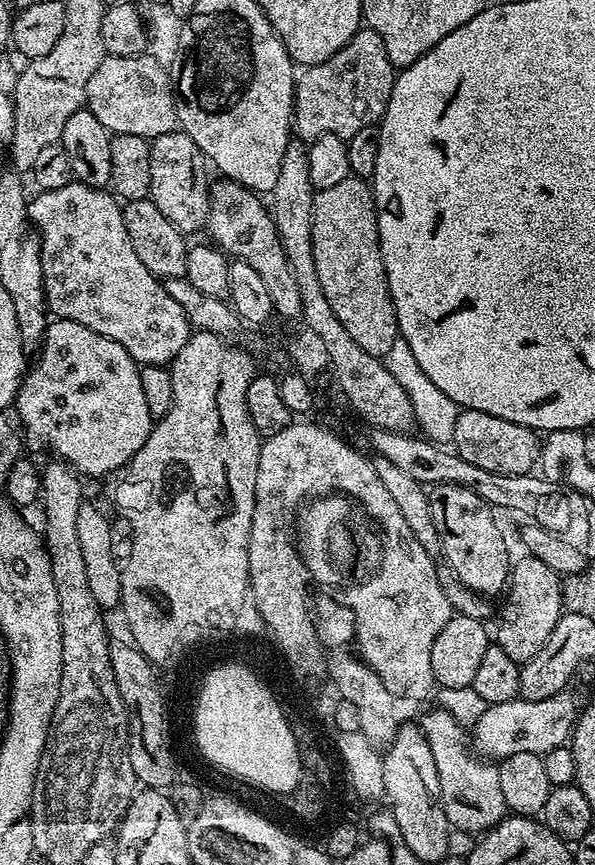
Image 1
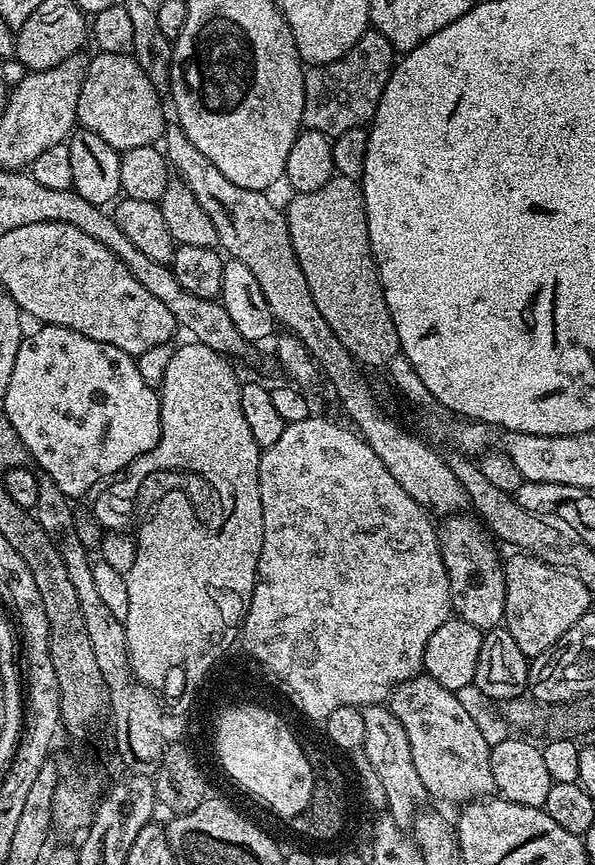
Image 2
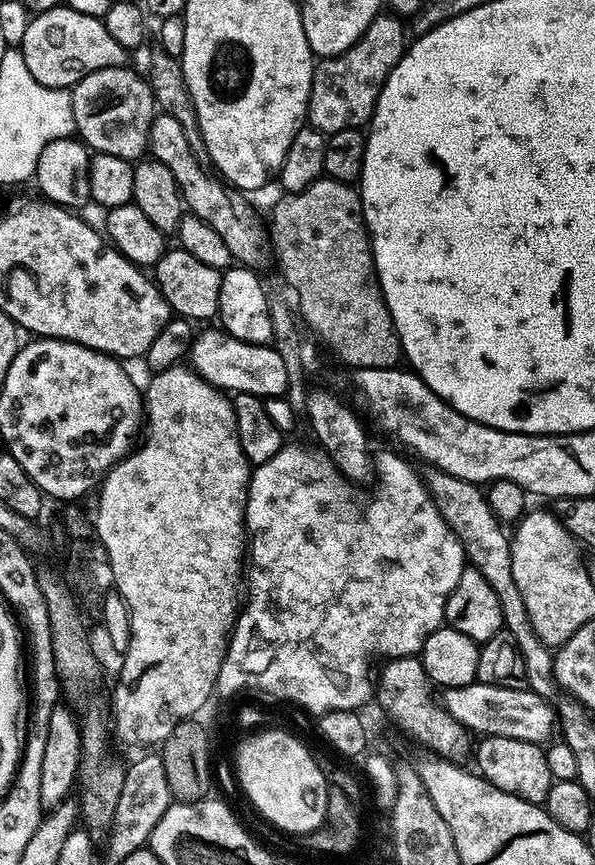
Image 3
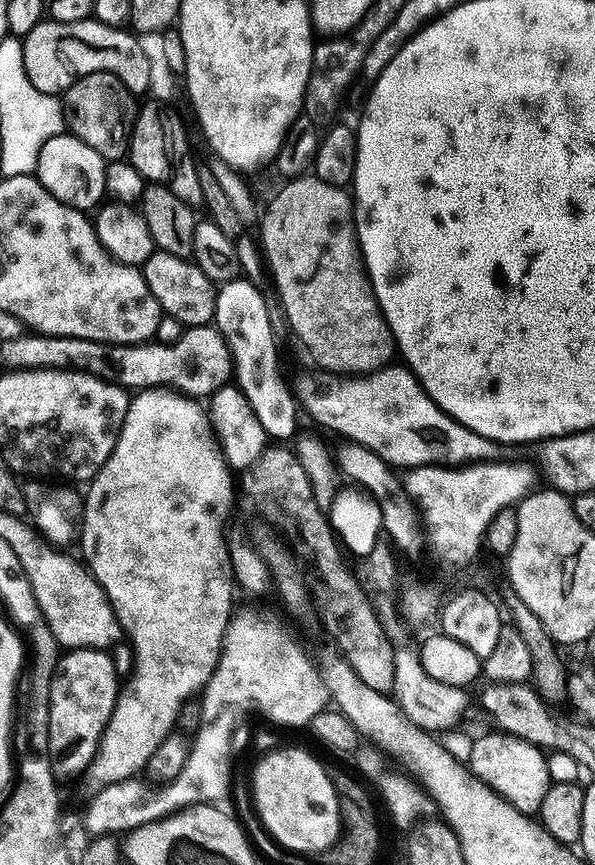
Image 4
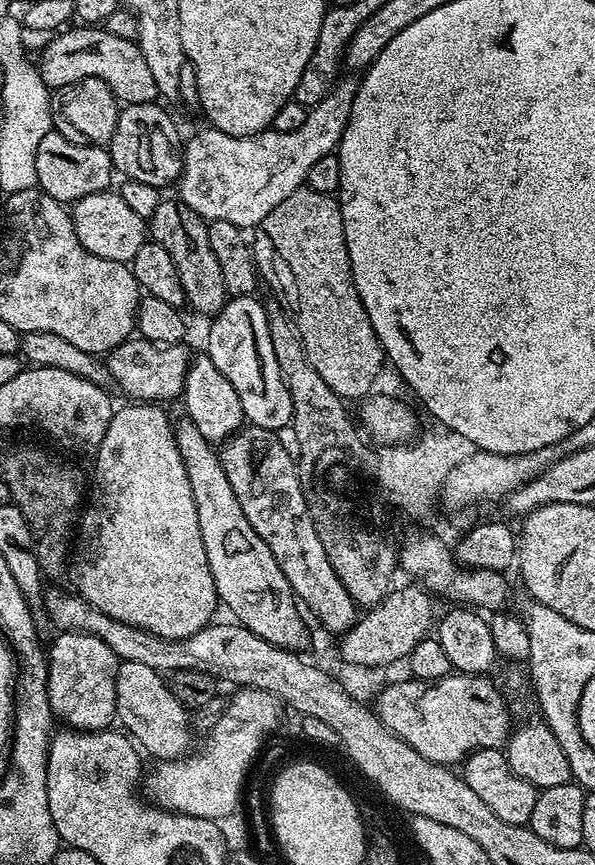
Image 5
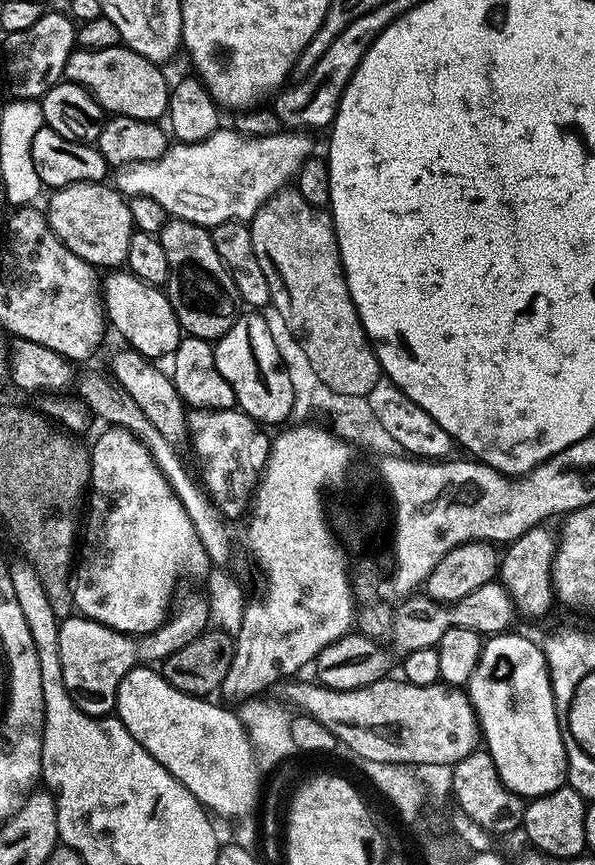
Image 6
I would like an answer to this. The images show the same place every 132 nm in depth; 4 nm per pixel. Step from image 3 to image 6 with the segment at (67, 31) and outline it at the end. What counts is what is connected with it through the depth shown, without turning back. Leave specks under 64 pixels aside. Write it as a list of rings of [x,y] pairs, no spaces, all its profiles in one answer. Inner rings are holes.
[[[121,46],[119,48],[77,47],[65,63],[63,79],[82,86],[112,116],[129,116],[135,120],[159,121],[168,110],[170,80],[164,77],[165,69],[147,61],[141,54]]]

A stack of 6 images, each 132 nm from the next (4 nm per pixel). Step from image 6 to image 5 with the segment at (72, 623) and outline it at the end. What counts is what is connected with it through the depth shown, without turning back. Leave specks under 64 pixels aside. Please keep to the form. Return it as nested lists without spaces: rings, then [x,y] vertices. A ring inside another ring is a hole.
[[[60,632],[47,645],[48,697],[52,715],[77,732],[107,729],[116,714],[116,665],[114,650],[102,638],[85,632]]]

